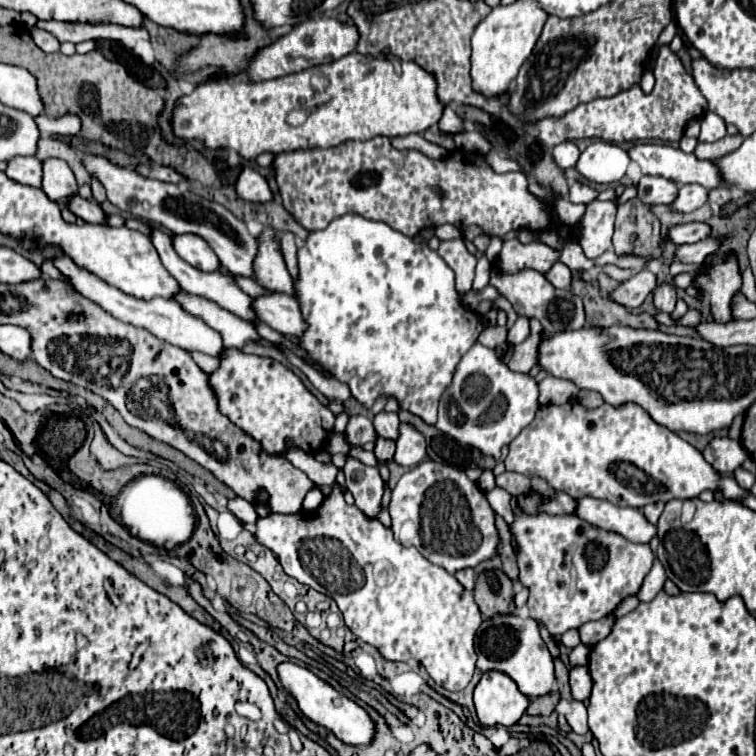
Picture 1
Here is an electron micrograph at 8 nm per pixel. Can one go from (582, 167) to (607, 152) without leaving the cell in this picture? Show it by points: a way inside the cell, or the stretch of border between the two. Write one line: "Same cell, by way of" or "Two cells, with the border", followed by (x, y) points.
Same cell, by way of (607, 154)

